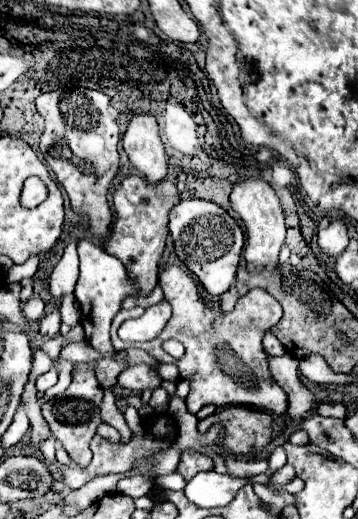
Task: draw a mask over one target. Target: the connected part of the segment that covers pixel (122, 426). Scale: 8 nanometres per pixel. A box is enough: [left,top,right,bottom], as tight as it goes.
[102,390,132,444]

